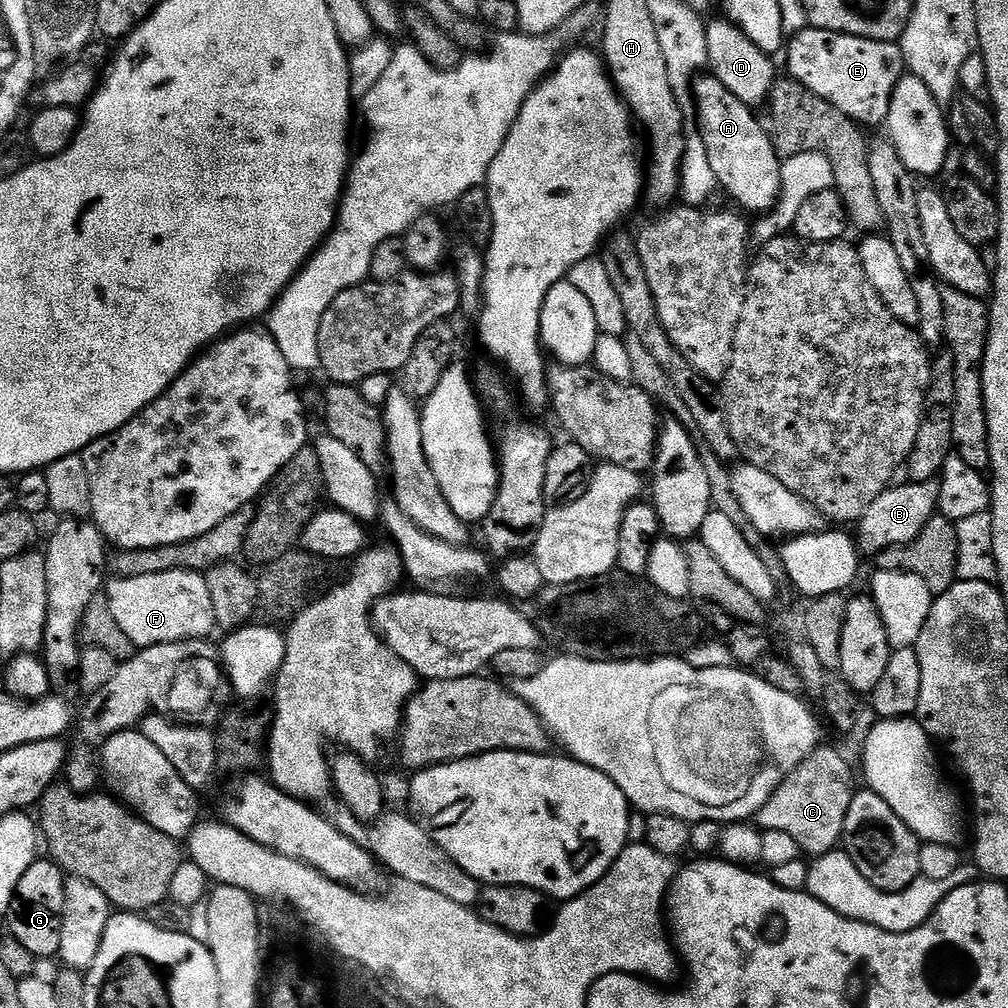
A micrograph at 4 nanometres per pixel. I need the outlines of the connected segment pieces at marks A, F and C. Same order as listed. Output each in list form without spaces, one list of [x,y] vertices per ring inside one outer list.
[[[700,74],[691,86],[691,95],[696,96],[696,120],[700,123],[698,135],[706,146],[706,154],[710,158],[710,166],[714,170],[717,185],[736,204],[745,208],[743,211],[763,214],[771,212],[772,207],[780,199],[780,166],[781,159],[776,155],[771,138],[766,134],[763,123],[755,116],[753,109],[742,103],[718,78],[711,74]]]
[[[174,570],[166,574],[146,574],[146,578],[112,578],[107,581],[106,595],[118,626],[122,626],[126,638],[130,638],[130,642],[140,650],[155,649],[155,644],[176,646],[185,640],[199,641],[201,638],[211,637],[208,635],[212,628],[217,627],[214,602],[210,602],[207,579],[198,572]]]
[[[817,746],[817,748],[805,758],[802,763],[796,767],[791,774],[783,780],[774,790],[774,794],[766,802],[766,806],[762,806],[762,810],[757,812],[754,820],[757,825],[764,832],[769,832],[770,830],[786,830],[786,834],[790,834],[790,838],[794,838],[794,842],[798,842],[801,853],[807,854],[809,852],[809,857],[815,858],[817,856],[824,856],[827,852],[833,851],[843,841],[844,839],[844,827],[846,826],[846,814],[850,811],[850,802],[854,795],[854,787],[852,788],[852,768],[850,765],[844,761],[844,756],[836,748],[824,748],[824,746]]]

